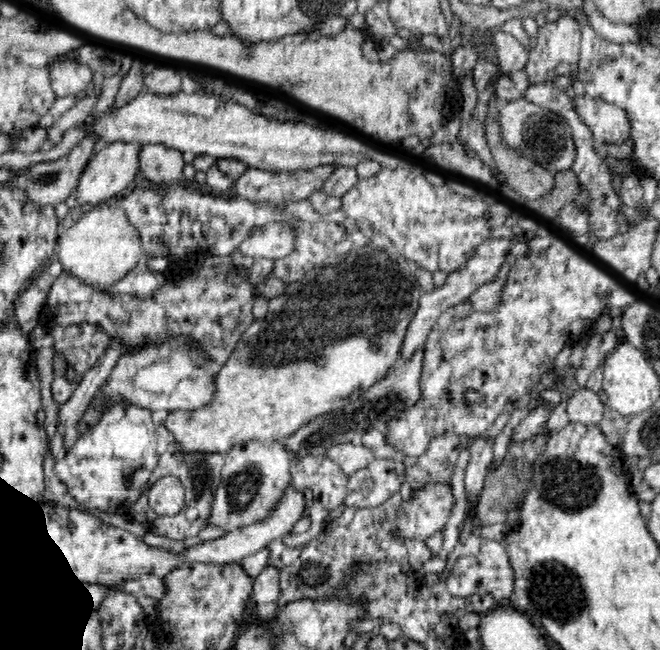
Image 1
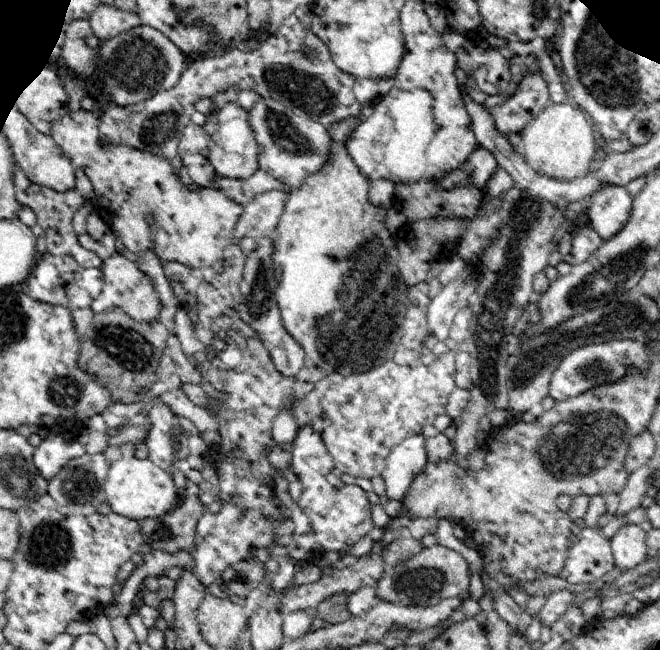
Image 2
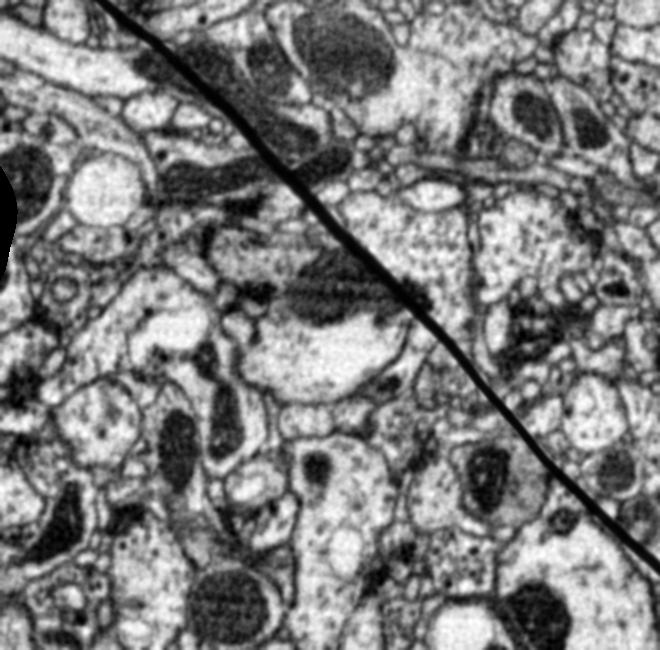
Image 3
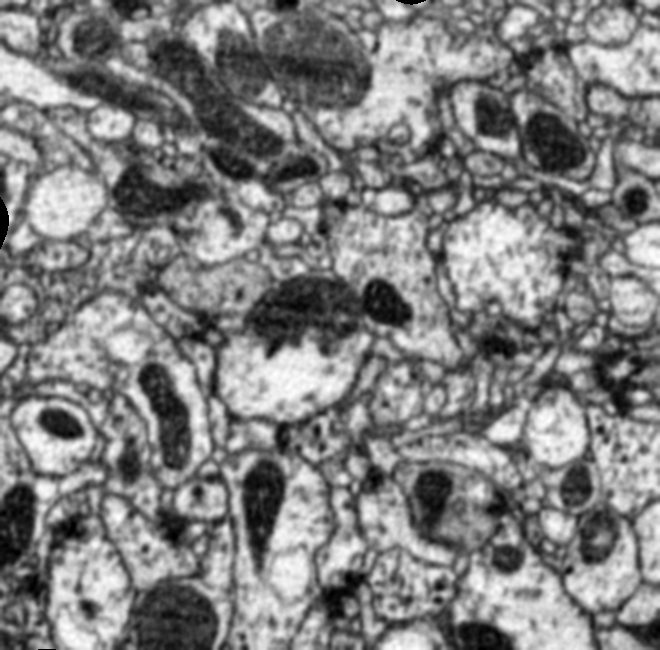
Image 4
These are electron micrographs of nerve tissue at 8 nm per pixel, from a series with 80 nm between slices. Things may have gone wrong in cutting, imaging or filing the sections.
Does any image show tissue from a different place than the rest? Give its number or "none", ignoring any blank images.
none

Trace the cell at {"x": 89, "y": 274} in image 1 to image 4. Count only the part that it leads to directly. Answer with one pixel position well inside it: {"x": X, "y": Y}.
{"x": 64, "y": 204}

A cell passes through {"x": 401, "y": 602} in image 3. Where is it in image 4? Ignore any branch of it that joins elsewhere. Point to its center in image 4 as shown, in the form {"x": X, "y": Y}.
{"x": 346, "y": 648}

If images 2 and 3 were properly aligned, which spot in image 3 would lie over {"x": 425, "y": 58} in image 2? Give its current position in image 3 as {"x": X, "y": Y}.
{"x": 86, "y": 357}

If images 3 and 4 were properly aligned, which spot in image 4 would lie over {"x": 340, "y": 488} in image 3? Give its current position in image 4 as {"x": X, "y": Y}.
{"x": 285, "y": 509}

